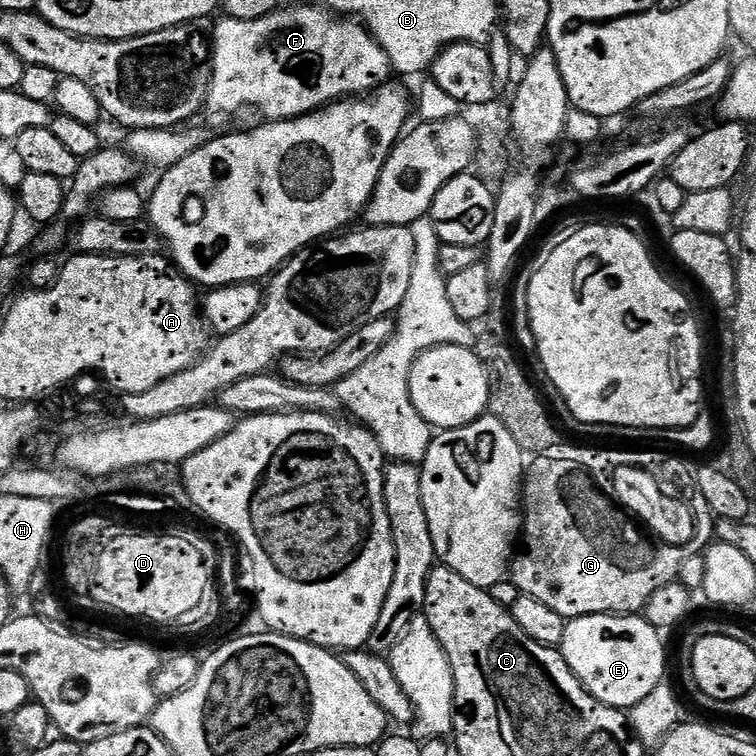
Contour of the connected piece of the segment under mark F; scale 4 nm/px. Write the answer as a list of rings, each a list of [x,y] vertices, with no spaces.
[[[300,4],[297,8],[287,8],[281,6],[276,11],[266,14],[266,18],[254,18],[253,20],[234,20],[223,18],[216,24],[212,36],[210,32],[210,63],[212,65],[212,80],[208,83],[208,103],[206,105],[207,115],[212,116],[232,116],[235,112],[240,112],[243,108],[257,108],[264,112],[263,119],[271,122],[273,120],[296,120],[300,116],[305,116],[311,112],[316,112],[319,108],[325,108],[327,104],[335,104],[338,100],[349,98],[360,98],[365,94],[371,94],[377,88],[389,83],[393,79],[394,69],[386,50],[375,40],[372,33],[363,24],[352,18],[341,18],[337,13],[328,11],[327,8]]]

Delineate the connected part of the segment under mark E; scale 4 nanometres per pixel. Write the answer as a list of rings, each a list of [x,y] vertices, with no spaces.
[[[601,614],[569,620],[560,652],[582,686],[598,702],[631,710],[665,679],[661,633],[640,614]]]

